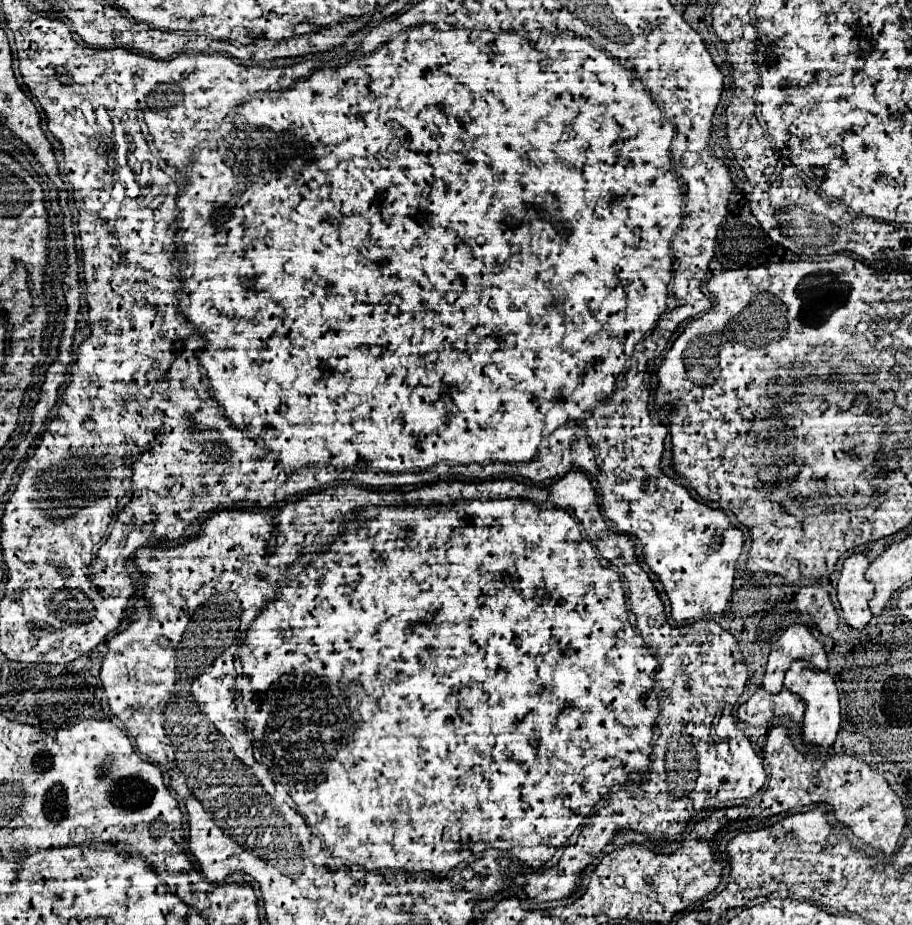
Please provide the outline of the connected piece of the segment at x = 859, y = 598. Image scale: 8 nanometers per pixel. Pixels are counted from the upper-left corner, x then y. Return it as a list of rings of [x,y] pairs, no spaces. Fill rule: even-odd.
[[[855,553],[847,557],[837,583],[837,599],[843,619],[851,629],[857,631],[863,631],[871,621],[869,601],[873,599],[873,585],[871,581],[865,581],[867,567],[869,561],[865,555]]]

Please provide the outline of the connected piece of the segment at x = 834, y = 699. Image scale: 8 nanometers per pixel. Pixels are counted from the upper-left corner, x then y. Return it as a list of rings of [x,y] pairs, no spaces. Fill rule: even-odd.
[[[795,661],[791,669],[785,675],[785,687],[787,691],[799,695],[799,699],[805,703],[805,717],[803,717],[803,743],[805,745],[817,745],[817,747],[831,747],[835,743],[835,737],[839,733],[839,691],[835,687],[835,681],[829,673],[819,673],[817,669],[811,669],[807,661]]]

